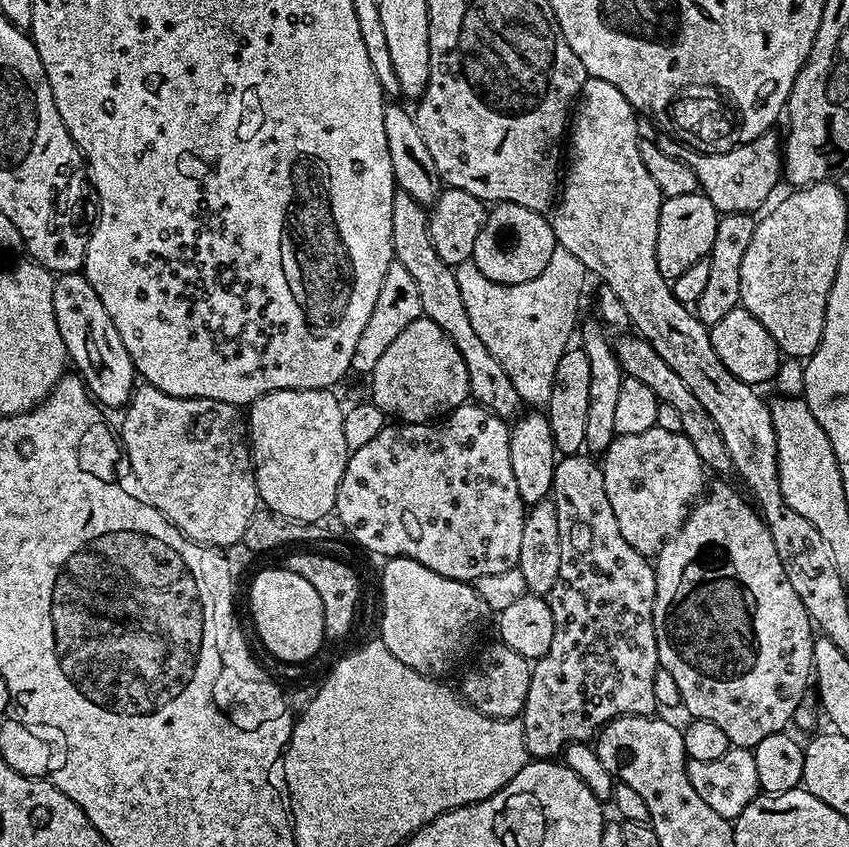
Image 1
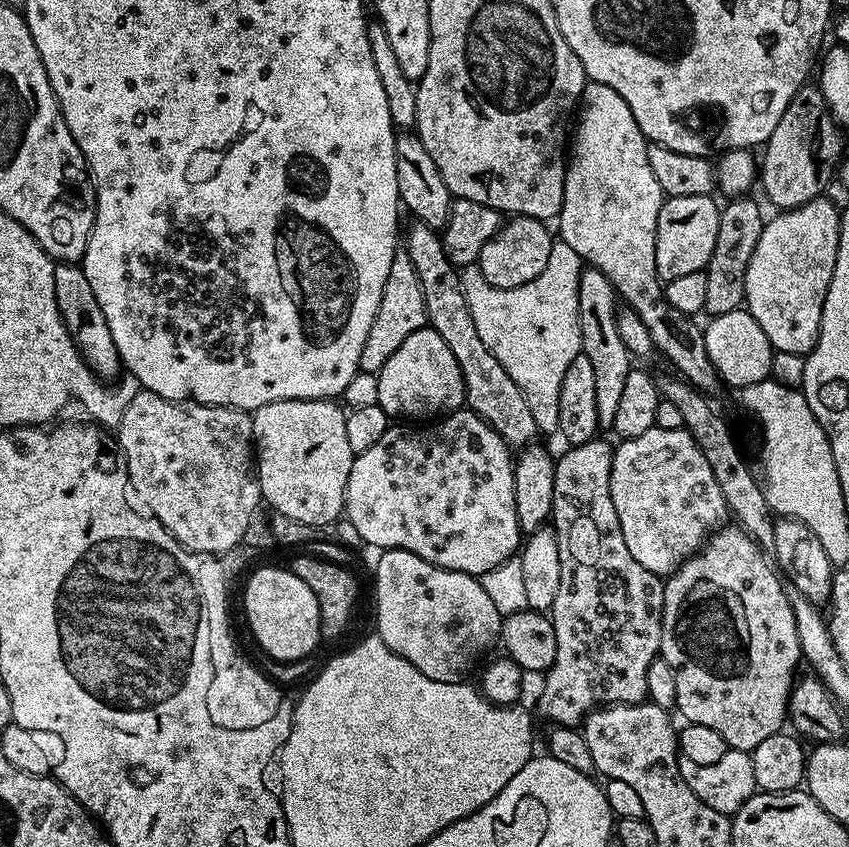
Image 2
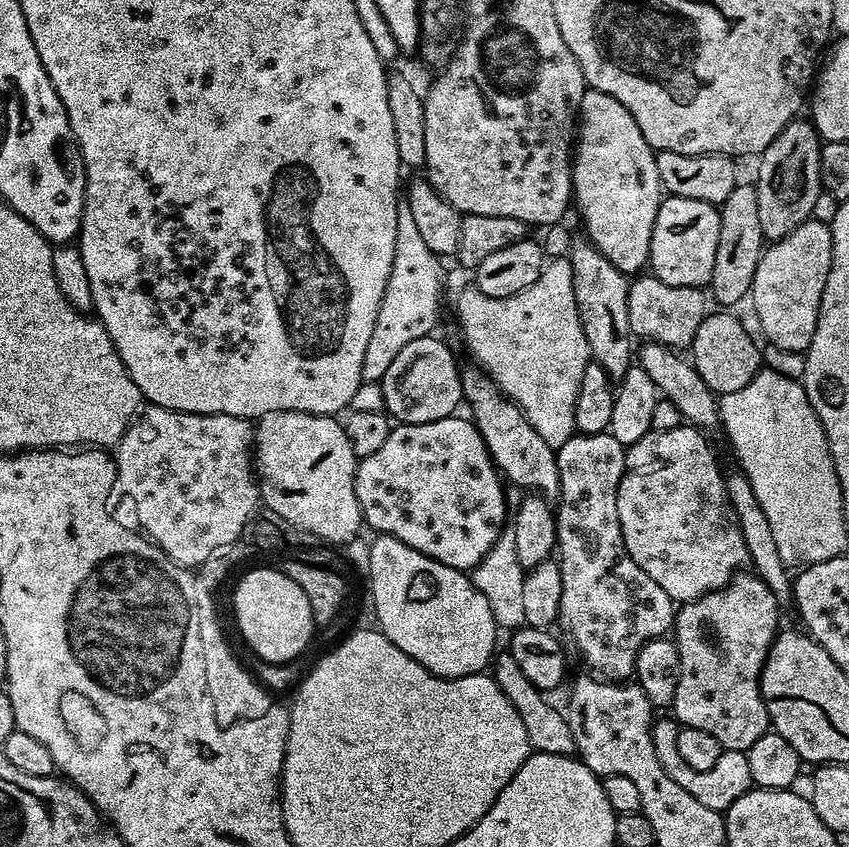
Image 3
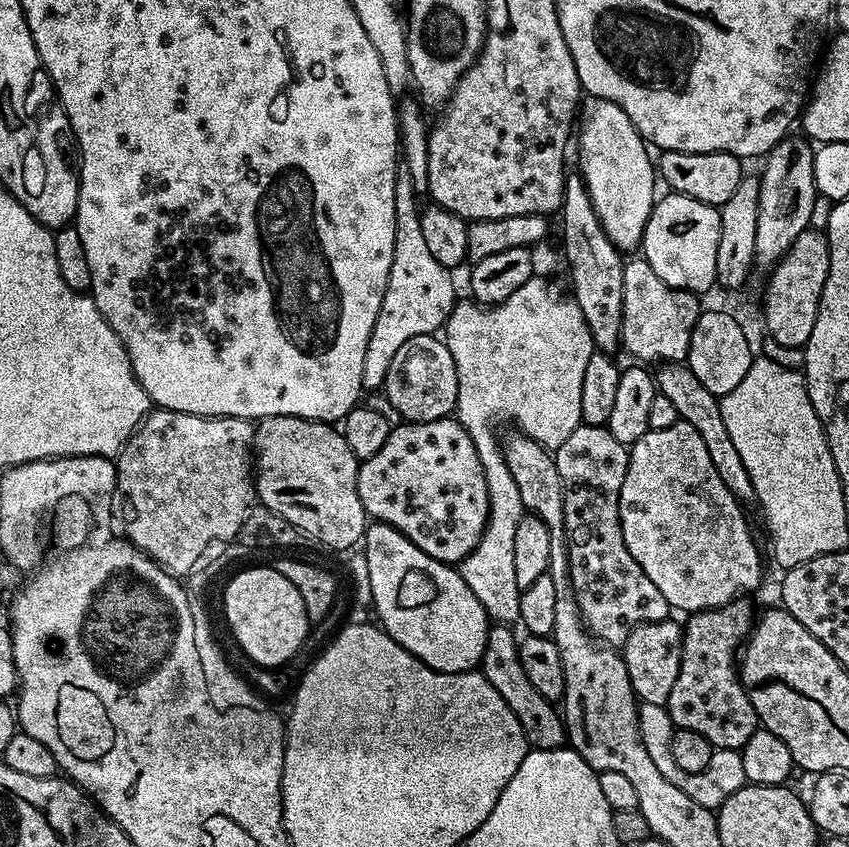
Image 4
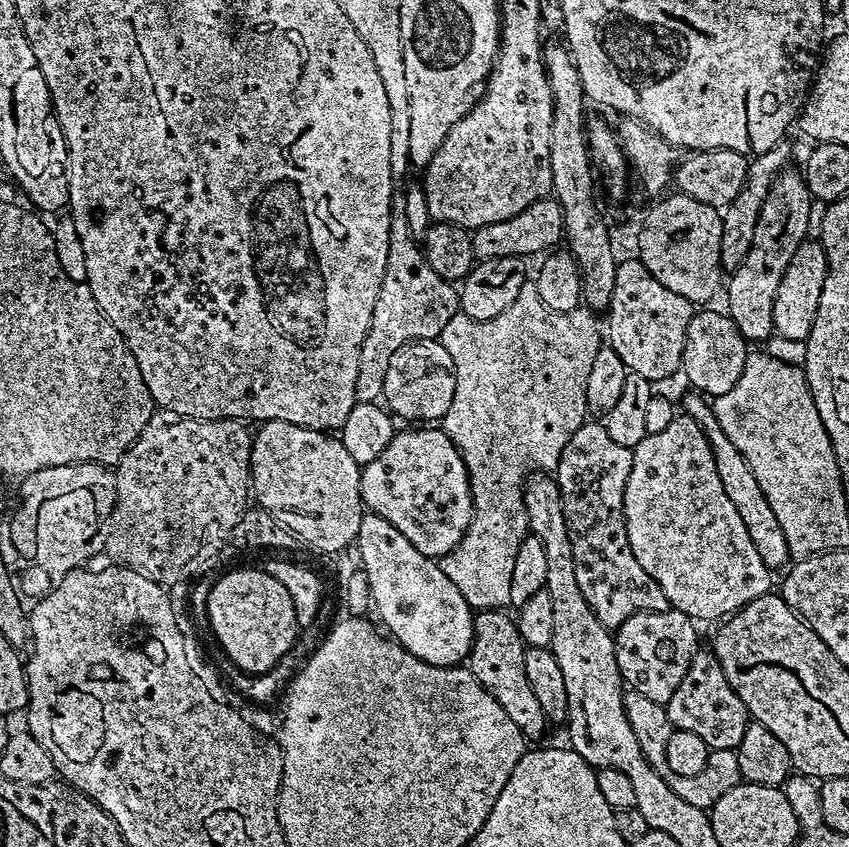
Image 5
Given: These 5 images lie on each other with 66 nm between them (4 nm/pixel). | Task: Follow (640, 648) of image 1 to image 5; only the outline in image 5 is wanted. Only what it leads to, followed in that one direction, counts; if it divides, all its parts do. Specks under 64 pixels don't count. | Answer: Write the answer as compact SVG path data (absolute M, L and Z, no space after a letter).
M586 422L578 430L574 430L574 434L570 438L570 442L566 442L566 446L562 450L562 458L558 458L558 466L554 470L556 485L562 494L562 510L566 514L566 530L570 534L570 542L574 546L574 558L577 563L574 566L574 574L578 577L578 586L582 589L582 598L586 598L586 602L590 602L590 610L594 610L594 614L598 614L602 626L606 626L610 630L620 628L622 622L626 622L626 618L630 618L634 614L639 612L665 612L670 606L666 594L662 592L658 582L654 582L654 578L650 578L650 574L646 574L646 570L642 570L642 566L638 566L638 558L634 558L634 550L630 550L630 538L626 538L624 495L626 494L626 478L630 478L631 465L632 449L626 446L618 446L618 442L614 442L614 438L610 438L610 434L606 434L603 423Z

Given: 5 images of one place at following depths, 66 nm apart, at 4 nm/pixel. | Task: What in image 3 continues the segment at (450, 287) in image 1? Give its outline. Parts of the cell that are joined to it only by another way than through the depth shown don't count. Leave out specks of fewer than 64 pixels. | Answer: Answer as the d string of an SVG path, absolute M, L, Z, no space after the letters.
M479 366L464 368L460 373L460 385L464 395L463 403L468 404L470 419L486 442L492 461L503 479L509 485L517 484L520 488L528 488L529 493L539 494L549 502L560 499L560 479L558 478L558 462L556 449L550 447L530 426L526 414L505 396L499 386L492 381L492 377Z

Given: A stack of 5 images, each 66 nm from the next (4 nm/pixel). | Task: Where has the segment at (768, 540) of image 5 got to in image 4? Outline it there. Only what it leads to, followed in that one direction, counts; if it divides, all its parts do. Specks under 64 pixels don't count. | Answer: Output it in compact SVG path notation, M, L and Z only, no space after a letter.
M664 362L655 369L654 379L659 395L670 398L674 410L678 410L680 419L686 421L698 434L702 434L702 443L706 446L710 458L714 461L714 470L718 470L718 478L726 482L726 490L734 494L741 505L751 505L756 499L754 482L750 482L750 474L746 474L746 466L742 466L742 457L734 446L733 440L730 439L730 433L726 431L726 422L722 422L722 410L717 396L710 394L698 378L684 362Z

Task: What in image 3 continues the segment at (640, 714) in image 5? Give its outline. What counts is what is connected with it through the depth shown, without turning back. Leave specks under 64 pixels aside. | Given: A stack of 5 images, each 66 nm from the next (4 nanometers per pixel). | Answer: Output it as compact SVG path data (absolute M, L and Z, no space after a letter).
M672 718L667 719L657 719L652 726L654 750L658 754L658 762L662 762L666 774L670 774L670 778L674 778L674 782L678 782L678 786L682 786L682 790L694 794L694 798L698 798L698 802L702 802L702 806L710 806L710 810L721 814L727 813L731 804L738 802L738 798L742 798L742 794L746 794L753 787L747 755L726 750L718 758L718 762L714 762L714 766L710 766L710 770L694 770L690 766L686 766L686 762L682 762L682 754L678 754L677 721Z

